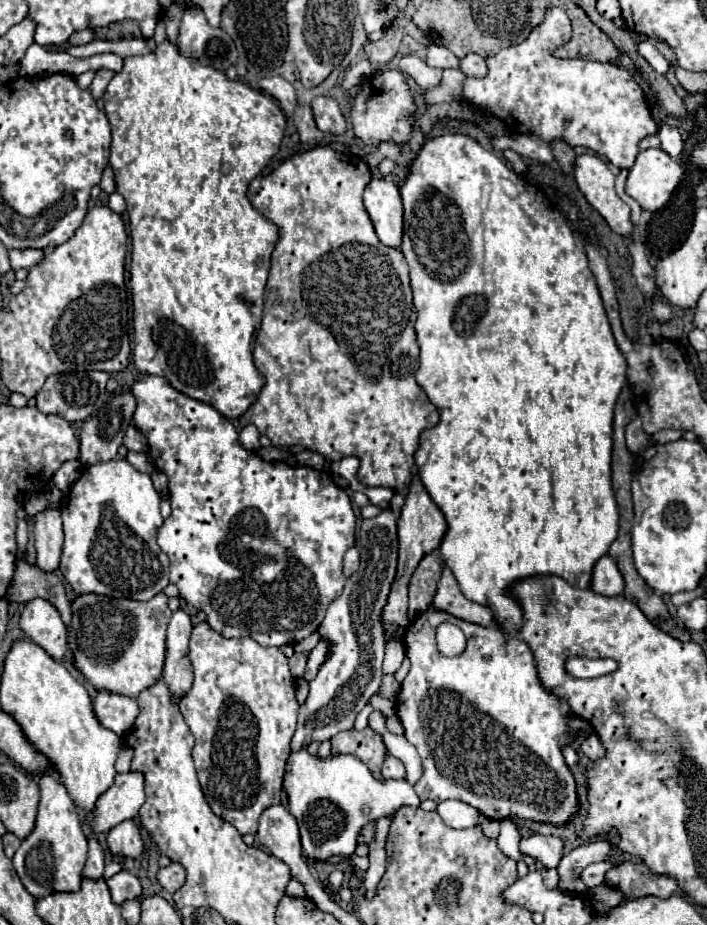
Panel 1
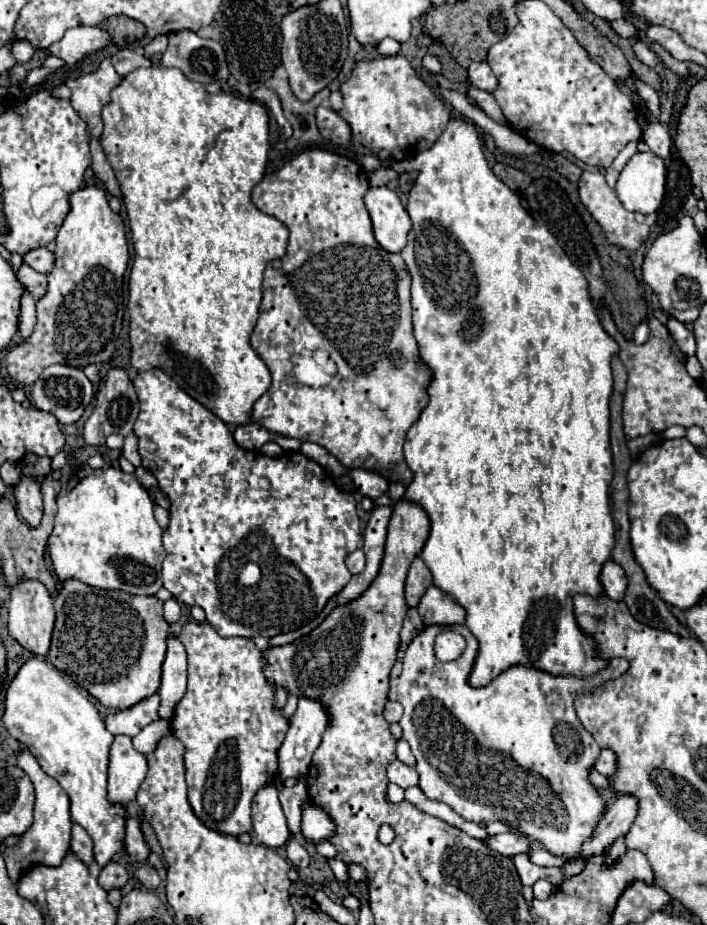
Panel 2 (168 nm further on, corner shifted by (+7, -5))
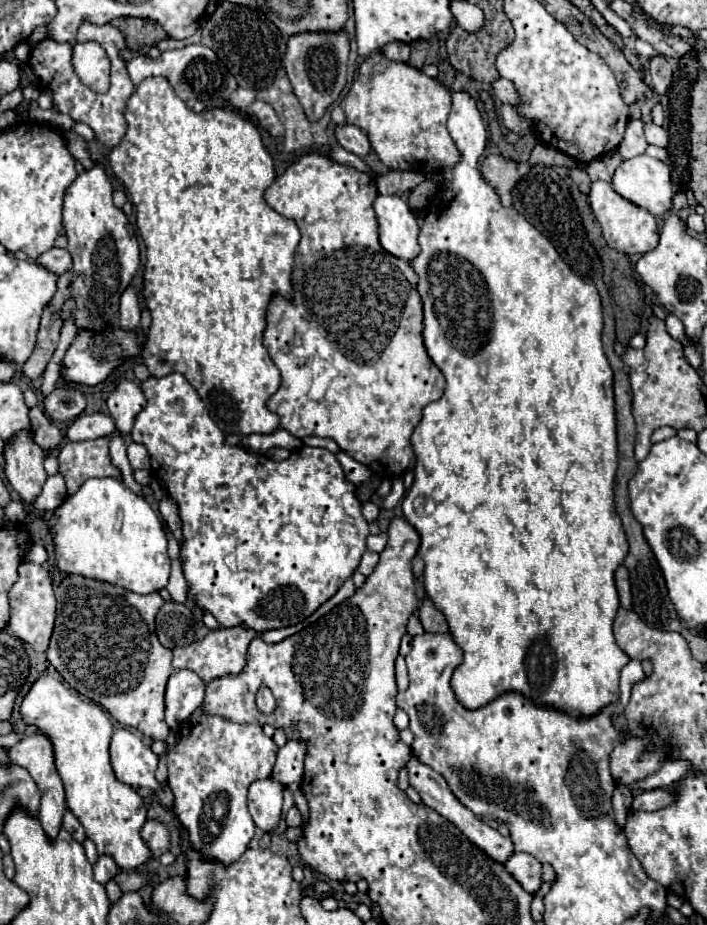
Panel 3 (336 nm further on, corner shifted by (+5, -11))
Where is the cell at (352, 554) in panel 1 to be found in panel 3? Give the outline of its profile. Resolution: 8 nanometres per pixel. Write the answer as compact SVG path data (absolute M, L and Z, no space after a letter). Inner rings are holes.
M365 551L365 553L363 553L363 557L361 557L361 563L359 563L357 571L359 571L359 573L363 573L363 575L367 577L367 575L375 569L377 561L379 561L379 555L377 555L377 553L373 553L373 551Z

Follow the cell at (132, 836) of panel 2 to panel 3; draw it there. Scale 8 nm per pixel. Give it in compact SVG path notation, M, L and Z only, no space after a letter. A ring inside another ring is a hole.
M145 821L141 827L141 839L147 843L153 859L159 859L169 849L169 831L157 821Z

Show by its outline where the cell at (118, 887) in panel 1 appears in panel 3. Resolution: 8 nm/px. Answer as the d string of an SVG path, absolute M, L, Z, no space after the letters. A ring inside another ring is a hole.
M101 855L99 861L93 865L93 871L95 871L97 883L105 885L107 881L111 881L119 873L119 867L117 867L117 863L109 855Z

